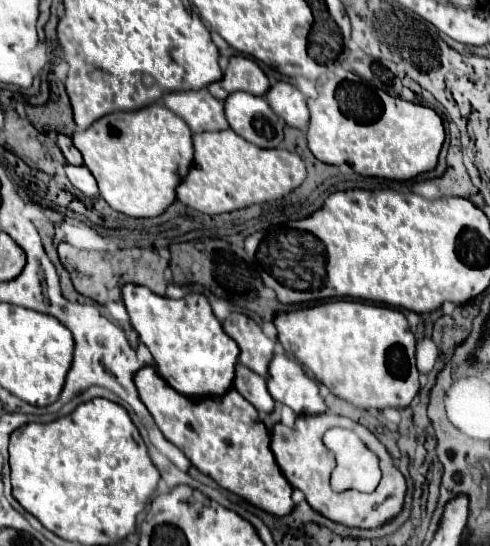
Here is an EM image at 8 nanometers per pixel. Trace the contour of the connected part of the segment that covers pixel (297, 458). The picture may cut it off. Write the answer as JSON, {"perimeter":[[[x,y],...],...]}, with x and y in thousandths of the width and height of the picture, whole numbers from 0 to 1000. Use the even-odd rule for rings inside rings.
{"perimeter":[[[647,758],[647,762],[610,762],[598,788],[586,784],[582,777],[565,777],[553,788],[553,799],[557,799],[553,824],[569,846],[569,857],[578,861],[578,872],[590,879],[590,886],[598,894],[610,894],[622,905],[622,916],[631,919],[631,927],[639,934],[647,934],[651,941],[659,941],[676,956],[700,960],[708,967],[761,971],[761,967],[778,967],[782,960],[802,952],[822,934],[822,919],[827,919],[827,905],[831,905],[827,872],[802,850],[794,824],[745,780],[720,773],[704,762]],[[684,780],[712,784],[712,788],[729,791],[729,799],[773,835],[782,875],[778,875],[778,886],[769,890],[769,897],[761,905],[741,905],[729,897],[688,905],[676,897],[676,864],[684,857],[684,839],[680,839],[680,828],[659,813],[659,791],[671,784],[684,784]]]}

